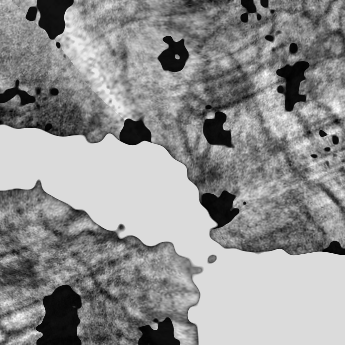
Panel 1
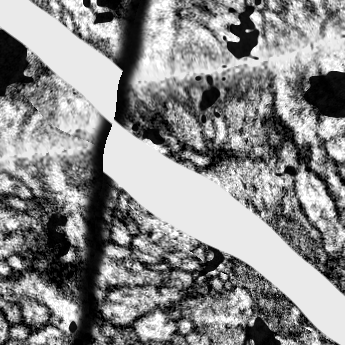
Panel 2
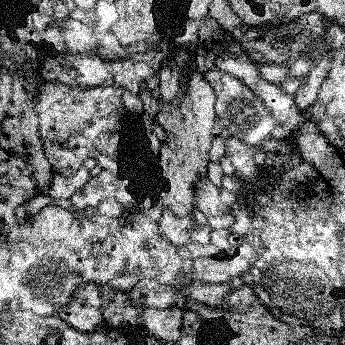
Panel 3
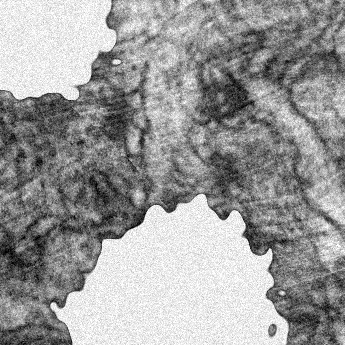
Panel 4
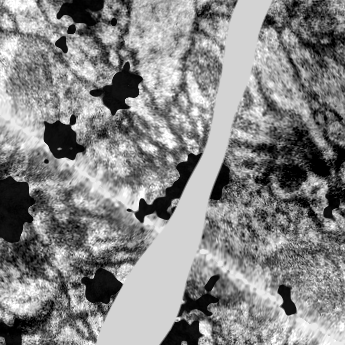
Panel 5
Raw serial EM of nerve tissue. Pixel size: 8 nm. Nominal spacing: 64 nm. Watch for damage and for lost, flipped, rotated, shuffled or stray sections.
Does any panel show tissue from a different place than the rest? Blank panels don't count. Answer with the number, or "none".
none

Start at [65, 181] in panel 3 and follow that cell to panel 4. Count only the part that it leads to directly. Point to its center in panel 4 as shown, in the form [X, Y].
[89, 206]

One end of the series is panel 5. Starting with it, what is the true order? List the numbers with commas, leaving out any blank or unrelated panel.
5, 2, 1, 4, 3

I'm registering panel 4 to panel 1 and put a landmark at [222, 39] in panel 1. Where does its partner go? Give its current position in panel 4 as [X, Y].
[210, 43]

